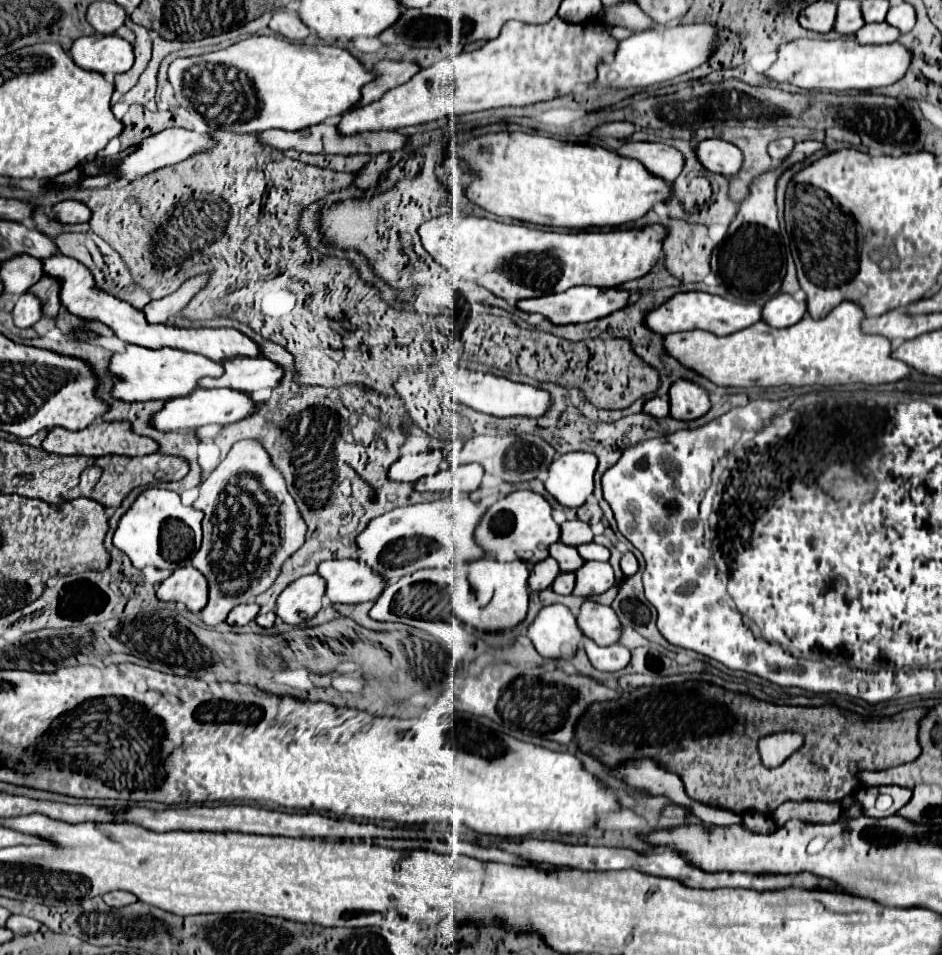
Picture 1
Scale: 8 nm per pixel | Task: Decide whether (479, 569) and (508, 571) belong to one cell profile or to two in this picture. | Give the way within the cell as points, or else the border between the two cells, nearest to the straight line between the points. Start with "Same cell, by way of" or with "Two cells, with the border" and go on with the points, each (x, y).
Same cell, by way of (493, 579)

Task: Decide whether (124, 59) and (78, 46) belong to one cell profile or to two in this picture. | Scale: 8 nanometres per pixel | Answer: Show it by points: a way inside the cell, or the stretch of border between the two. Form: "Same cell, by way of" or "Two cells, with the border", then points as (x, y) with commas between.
Same cell, by way of (125, 58), (106, 41), (98, 47)

